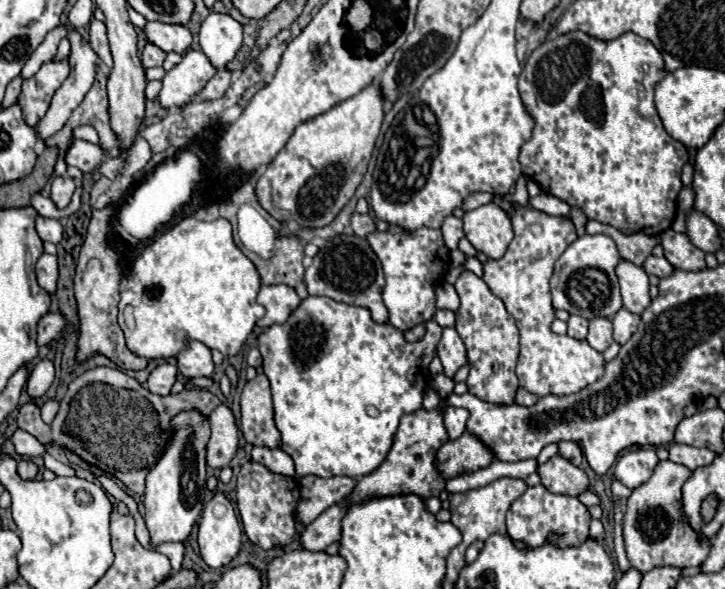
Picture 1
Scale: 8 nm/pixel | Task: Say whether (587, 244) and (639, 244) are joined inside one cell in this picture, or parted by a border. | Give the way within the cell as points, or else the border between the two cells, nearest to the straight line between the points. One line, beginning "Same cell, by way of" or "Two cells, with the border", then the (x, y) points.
Two cells, with the border (586, 234), (602, 234), (611, 237), (614, 240), (614, 243), (616, 243), (617, 245), (621, 259)

